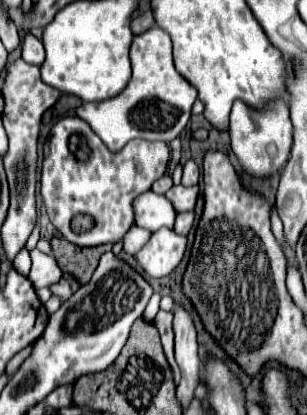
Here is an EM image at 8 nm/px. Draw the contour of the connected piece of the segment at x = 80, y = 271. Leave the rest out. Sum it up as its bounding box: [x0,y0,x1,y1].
[51,238,111,284]

